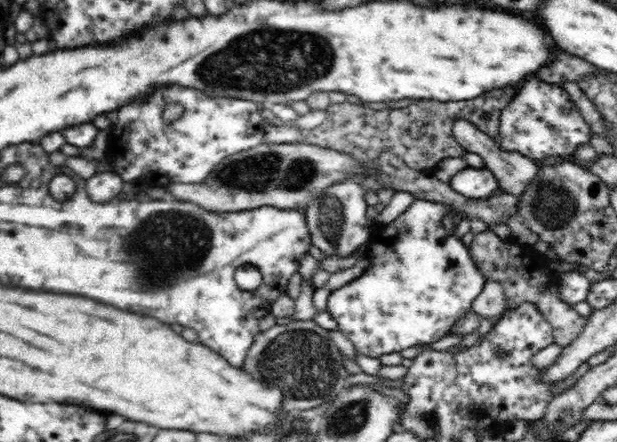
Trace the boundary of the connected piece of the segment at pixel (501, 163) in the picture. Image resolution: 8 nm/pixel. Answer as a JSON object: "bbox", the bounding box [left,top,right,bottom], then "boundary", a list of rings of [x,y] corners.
{"bbox":[453,119,539,197],"boundary":[[[459,119],[455,121],[453,126],[453,137],[466,152],[473,152],[484,158],[486,167],[497,177],[500,188],[509,194],[519,197],[527,190],[527,184],[533,182],[533,178],[537,176],[539,166],[529,157],[523,156],[520,152],[510,152],[510,149],[503,149],[495,139],[489,137],[476,128],[473,123]]]}

